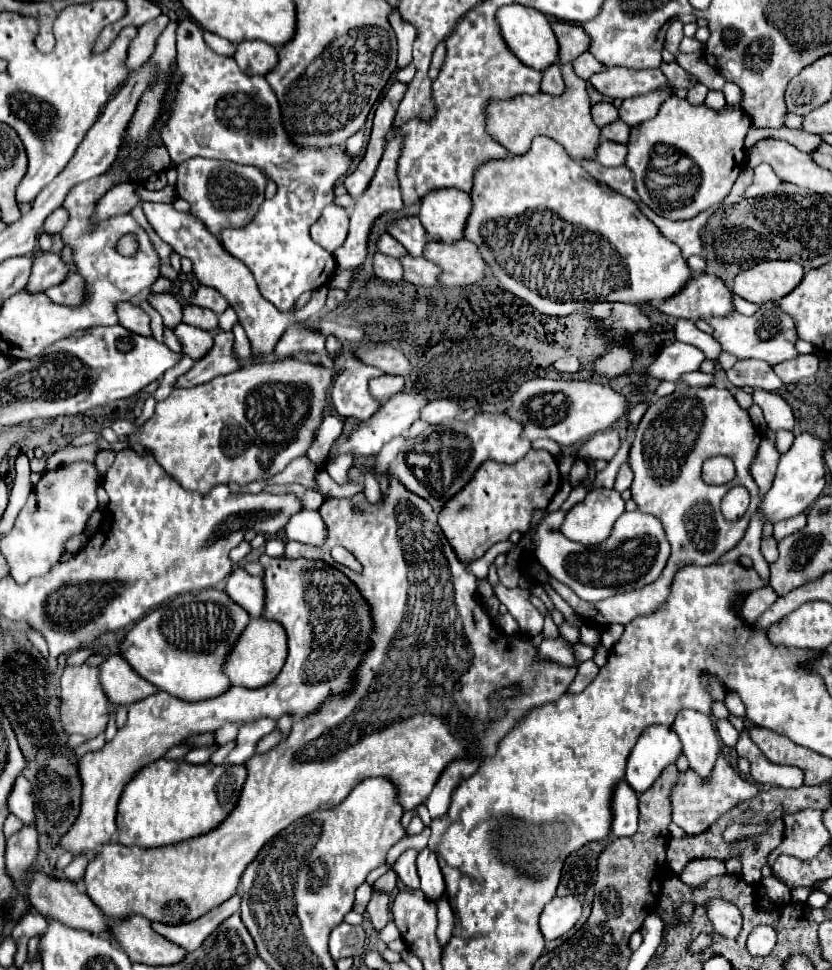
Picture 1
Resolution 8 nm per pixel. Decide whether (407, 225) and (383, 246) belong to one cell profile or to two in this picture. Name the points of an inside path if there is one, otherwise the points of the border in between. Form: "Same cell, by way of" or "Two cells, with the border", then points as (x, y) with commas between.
Two cells, with the border (387, 232), (388, 234), (390, 234), (390, 236), (392, 236), (392, 238), (398, 240), (398, 242), (407, 250), (407, 253)

